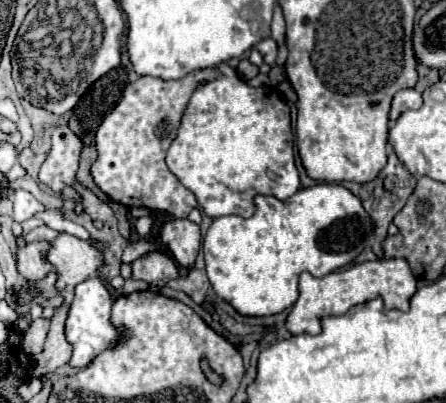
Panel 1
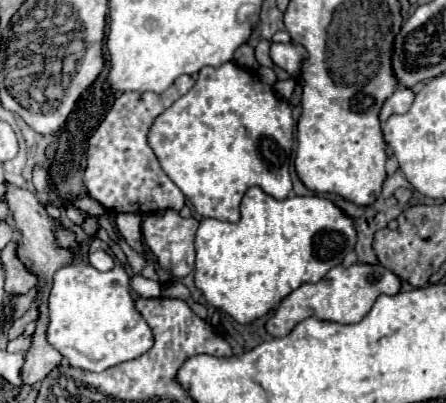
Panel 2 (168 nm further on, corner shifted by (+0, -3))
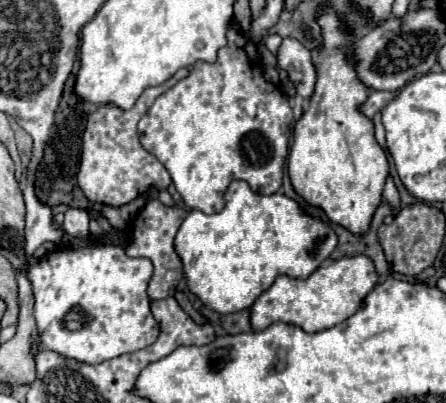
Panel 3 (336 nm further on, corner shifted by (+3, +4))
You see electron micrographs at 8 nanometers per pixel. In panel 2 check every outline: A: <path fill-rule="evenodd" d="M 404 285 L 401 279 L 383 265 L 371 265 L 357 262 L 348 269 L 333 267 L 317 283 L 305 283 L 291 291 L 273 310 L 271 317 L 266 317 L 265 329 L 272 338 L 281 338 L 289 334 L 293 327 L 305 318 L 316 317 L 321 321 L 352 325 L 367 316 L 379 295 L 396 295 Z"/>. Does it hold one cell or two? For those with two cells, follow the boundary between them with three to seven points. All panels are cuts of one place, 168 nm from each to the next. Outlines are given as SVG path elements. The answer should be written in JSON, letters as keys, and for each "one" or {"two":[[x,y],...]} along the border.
{"A":"one"}

